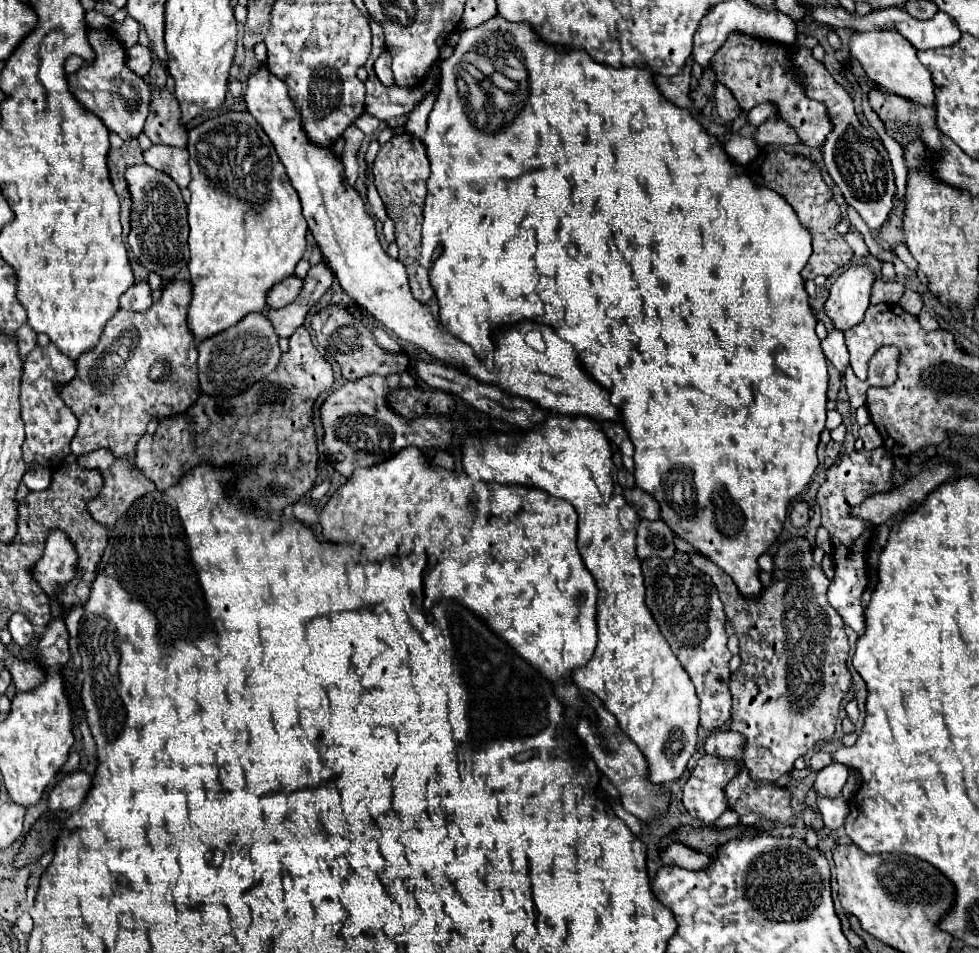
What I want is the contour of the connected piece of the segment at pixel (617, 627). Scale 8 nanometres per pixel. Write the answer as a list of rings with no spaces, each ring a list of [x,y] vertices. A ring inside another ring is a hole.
[[[547,416],[547,422],[543,426],[537,426],[523,436],[507,434],[485,429],[479,436],[466,438],[462,447],[464,471],[475,480],[483,480],[489,484],[517,484],[545,490],[549,496],[561,498],[573,504],[573,508],[577,510],[579,552],[599,588],[599,644],[591,662],[573,672],[573,682],[579,688],[591,690],[617,718],[619,728],[637,744],[637,748],[645,756],[649,764],[649,780],[653,780],[653,784],[671,784],[681,778],[697,746],[699,698],[693,684],[689,682],[687,672],[681,668],[679,660],[671,652],[667,640],[659,632],[651,612],[645,606],[641,562],[635,554],[635,534],[641,518],[635,508],[625,502],[621,493],[615,493],[612,473],[616,468],[611,460],[611,448],[605,432],[601,430],[601,426],[593,426],[593,422],[585,416]]]

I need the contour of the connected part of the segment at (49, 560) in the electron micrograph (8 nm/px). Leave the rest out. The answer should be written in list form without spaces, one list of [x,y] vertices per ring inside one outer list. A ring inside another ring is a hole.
[[[53,530],[47,538],[45,554],[33,568],[33,574],[37,576],[41,588],[53,596],[61,584],[69,582],[75,576],[75,562],[77,554],[69,538],[63,532]]]

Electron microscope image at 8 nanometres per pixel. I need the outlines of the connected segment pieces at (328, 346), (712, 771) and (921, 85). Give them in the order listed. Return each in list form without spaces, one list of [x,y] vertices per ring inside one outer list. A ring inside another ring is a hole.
[[[337,304],[331,308],[331,312],[323,324],[323,330],[317,334],[317,342],[325,350],[325,354],[339,364],[341,374],[347,380],[359,380],[369,374],[379,374],[379,376],[387,376],[393,372],[401,374],[409,368],[409,362],[411,362],[411,356],[405,352],[385,352],[373,340],[373,330],[369,326],[365,326],[361,320],[357,320],[349,312],[347,304]]]
[[[705,754],[683,786],[683,806],[705,824],[715,822],[725,810],[725,784],[739,772],[739,760]]]
[[[895,30],[881,32],[855,32],[849,44],[851,56],[861,62],[867,76],[877,82],[885,92],[911,100],[921,106],[935,106],[935,88],[931,82],[931,72],[919,62],[917,50]]]

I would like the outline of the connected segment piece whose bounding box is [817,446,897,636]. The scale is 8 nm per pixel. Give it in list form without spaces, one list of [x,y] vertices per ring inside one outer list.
[[[883,446],[875,450],[855,450],[851,454],[839,454],[831,468],[827,470],[827,478],[817,492],[817,504],[821,508],[823,526],[831,534],[833,544],[833,564],[835,564],[835,578],[829,586],[827,598],[829,604],[841,614],[843,622],[855,630],[859,636],[865,632],[865,610],[861,606],[861,594],[867,588],[867,562],[865,552],[867,544],[873,538],[873,524],[857,518],[851,514],[855,506],[859,506],[867,496],[877,492],[889,492],[897,484],[893,482],[893,456],[885,452]]]

